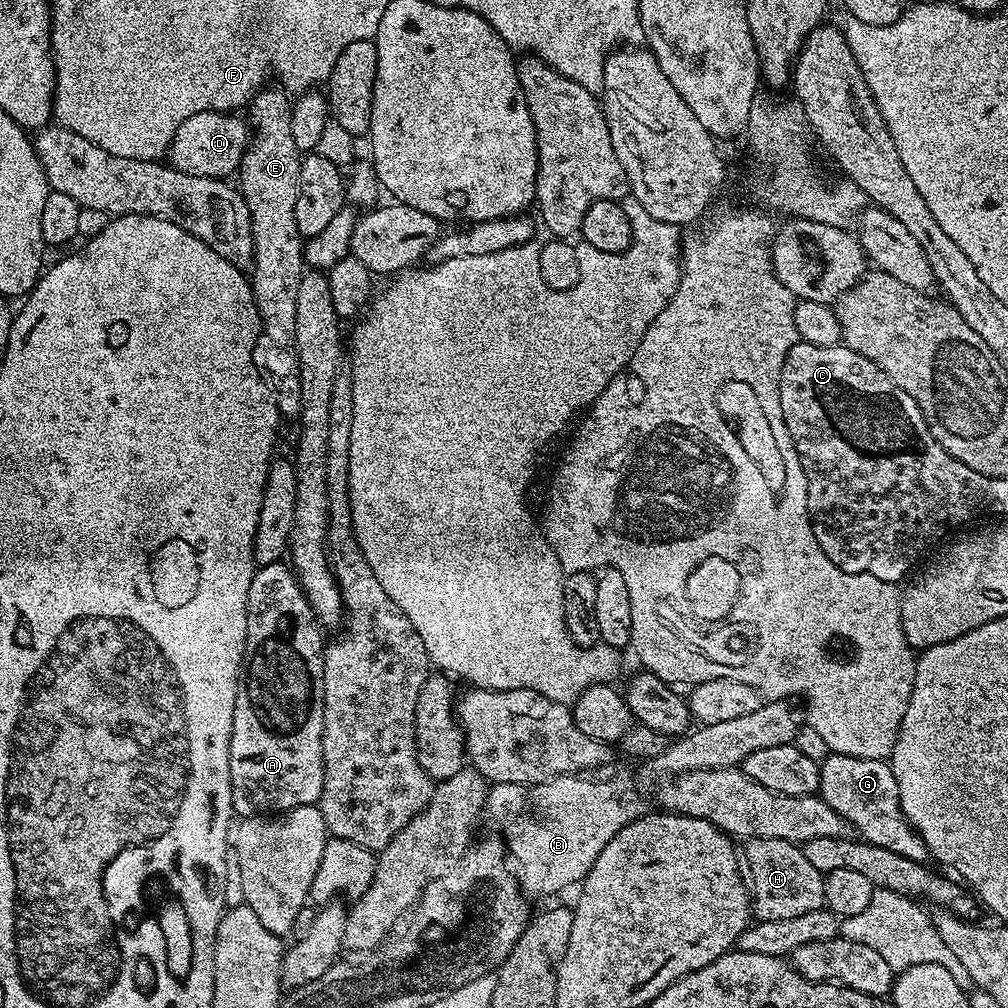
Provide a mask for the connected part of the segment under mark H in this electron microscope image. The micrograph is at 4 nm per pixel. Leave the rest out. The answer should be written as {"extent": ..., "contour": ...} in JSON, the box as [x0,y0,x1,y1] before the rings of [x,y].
{"extent":[742,838,825,921],"contour":[[[778,838],[769,840],[749,839],[742,856],[748,859],[750,876],[750,895],[752,911],[757,921],[798,918],[800,914],[810,914],[810,910],[825,907],[825,873],[810,864],[803,847]]]}

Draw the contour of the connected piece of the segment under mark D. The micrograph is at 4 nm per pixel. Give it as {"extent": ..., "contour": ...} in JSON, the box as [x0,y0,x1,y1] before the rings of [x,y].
{"extent":[166,112,250,180],"contour":[[[203,112],[194,114],[194,118],[186,118],[182,126],[178,126],[178,134],[174,134],[172,144],[166,156],[171,167],[182,174],[224,180],[228,175],[239,173],[240,163],[250,143],[250,125],[243,115],[226,112]]]}

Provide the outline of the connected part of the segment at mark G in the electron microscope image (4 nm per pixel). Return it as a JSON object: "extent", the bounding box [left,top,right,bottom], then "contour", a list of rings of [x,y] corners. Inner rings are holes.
{"extent":[819,753,929,864],"contour":[[[831,753],[820,765],[819,796],[845,823],[860,832],[861,839],[919,864],[929,859],[928,848],[904,817],[898,798],[898,782],[888,760],[851,758]]]}

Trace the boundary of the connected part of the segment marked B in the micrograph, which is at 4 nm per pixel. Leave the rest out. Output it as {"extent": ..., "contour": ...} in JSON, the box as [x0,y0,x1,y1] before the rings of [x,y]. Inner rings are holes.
{"extent":[486,774,645,896],"contour":[[[573,774],[555,776],[537,784],[494,784],[488,789],[486,816],[492,819],[506,845],[507,855],[520,867],[519,887],[523,895],[552,896],[571,884],[579,885],[591,872],[598,854],[626,826],[630,826],[645,811],[644,800],[632,780],[624,776],[600,776],[604,774]]]}

